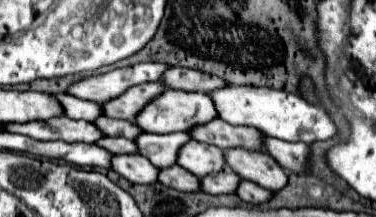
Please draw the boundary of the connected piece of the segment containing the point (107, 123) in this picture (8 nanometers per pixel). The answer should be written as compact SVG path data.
M100 116L100 120L96 120L92 124L96 124L96 128L100 128L100 132L104 132L104 136L122 136L122 138L134 140L140 134L140 128L134 126L130 120L114 120L114 118Z

